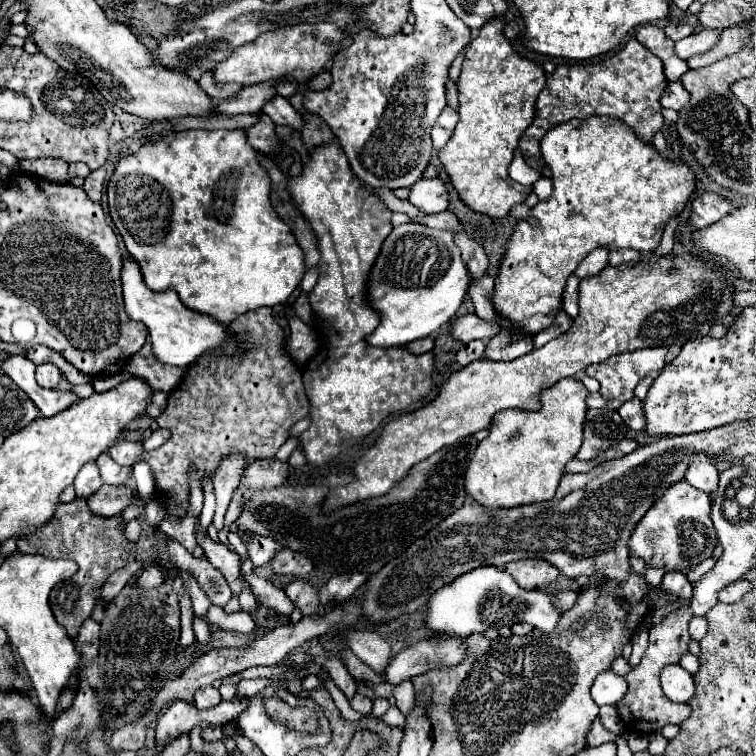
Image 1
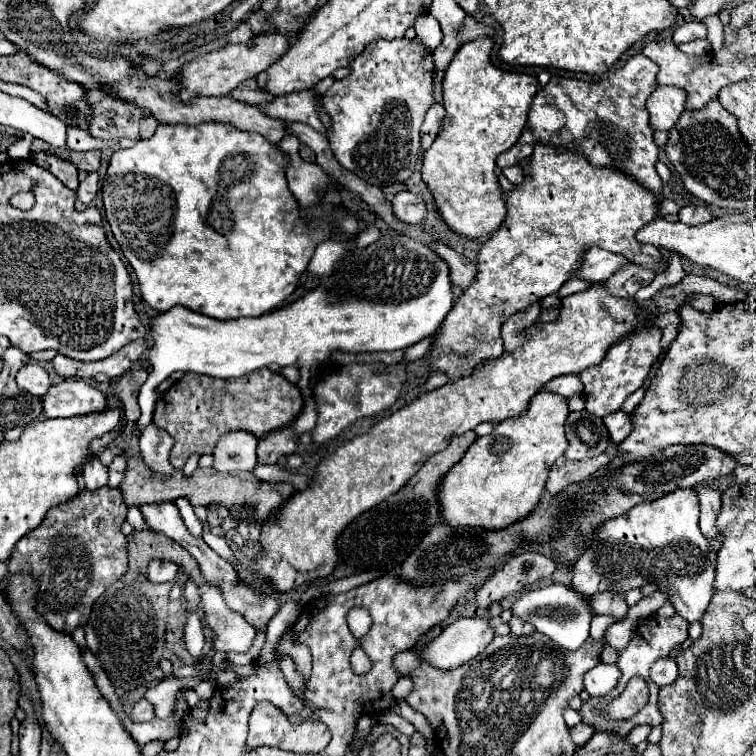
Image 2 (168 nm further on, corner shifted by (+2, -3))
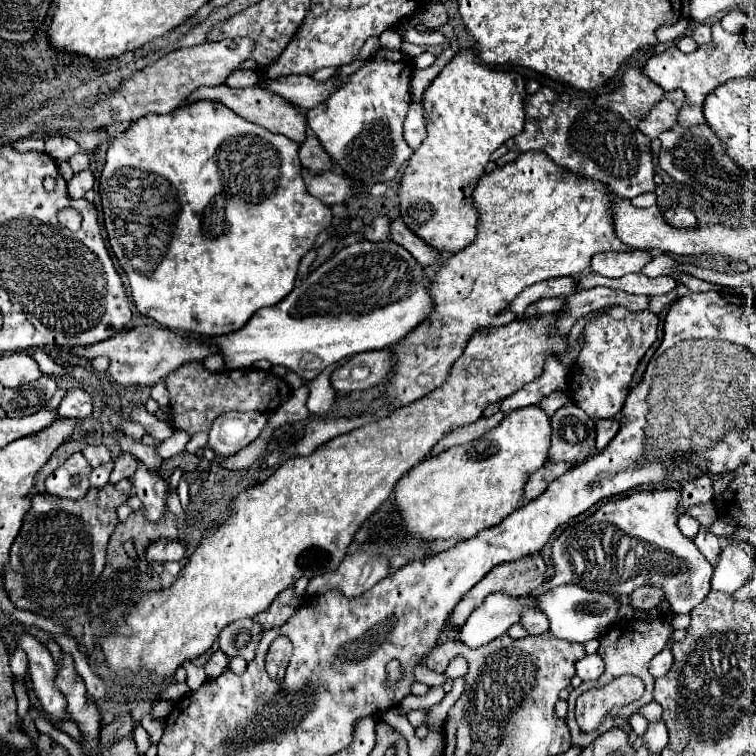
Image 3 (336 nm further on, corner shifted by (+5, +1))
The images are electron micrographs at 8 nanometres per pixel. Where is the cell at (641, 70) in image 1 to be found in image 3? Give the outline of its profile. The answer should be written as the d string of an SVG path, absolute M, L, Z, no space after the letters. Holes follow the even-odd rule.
M627 69L621 87L609 95L569 99L543 87L525 101L525 129L505 145L519 153L541 151L565 171L603 183L615 197L633 199L655 189L651 141L637 125L663 95L665 91L645 77L641 69Z

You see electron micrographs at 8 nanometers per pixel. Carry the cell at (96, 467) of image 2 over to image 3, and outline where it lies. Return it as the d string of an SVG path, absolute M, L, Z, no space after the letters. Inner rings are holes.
M103 463L99 467L93 469L89 481L91 481L91 487L103 487L107 481L109 481L109 475L113 471L113 463Z

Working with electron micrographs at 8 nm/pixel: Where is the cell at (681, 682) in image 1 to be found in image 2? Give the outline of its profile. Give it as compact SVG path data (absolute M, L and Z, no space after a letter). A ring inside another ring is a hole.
M666 657L666 659L660 659L652 665L650 669L650 677L652 681L658 685L658 687L668 687L676 681L678 677L678 667L676 667L676 661Z

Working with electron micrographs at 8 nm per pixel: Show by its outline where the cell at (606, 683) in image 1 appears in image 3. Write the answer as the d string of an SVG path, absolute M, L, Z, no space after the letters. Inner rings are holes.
M593 653L593 655L585 655L583 659L579 659L575 663L575 669L577 669L577 675L585 681L585 679L597 679L601 673L603 673L603 659Z

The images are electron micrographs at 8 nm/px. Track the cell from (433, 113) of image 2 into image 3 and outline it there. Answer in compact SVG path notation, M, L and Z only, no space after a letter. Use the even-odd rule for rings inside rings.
M411 103L403 123L403 135L411 149L417 149L419 143L425 139L425 117L421 103Z

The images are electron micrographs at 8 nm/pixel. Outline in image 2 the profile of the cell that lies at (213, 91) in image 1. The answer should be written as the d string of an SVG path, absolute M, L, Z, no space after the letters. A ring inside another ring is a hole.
M248 79L244 83L240 83L232 93L230 93L232 99L236 101L244 101L244 103L250 103L250 105L266 105L272 95L268 93L260 93L258 85L256 85L256 79Z

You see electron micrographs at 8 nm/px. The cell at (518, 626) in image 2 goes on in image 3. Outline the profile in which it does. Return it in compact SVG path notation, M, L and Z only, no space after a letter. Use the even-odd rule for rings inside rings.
M525 609L521 615L521 625L529 631L529 635L541 635L549 629L549 619L541 611Z

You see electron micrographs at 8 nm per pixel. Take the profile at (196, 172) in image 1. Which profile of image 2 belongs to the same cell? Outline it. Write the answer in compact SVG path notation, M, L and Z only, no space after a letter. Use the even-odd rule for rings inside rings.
M200 123L200 125L158 125L156 133L150 139L140 139L134 147L130 149L120 149L112 155L108 173L104 177L102 185L102 195L104 195L104 211L106 219L110 223L110 229L132 265L138 285L142 291L142 299L154 309L154 311L168 311L174 305L182 305L190 311L214 317L214 319L236 319L236 317L258 317L274 307L282 305L296 289L300 275L306 271L314 249L318 243L330 237L330 225L326 221L314 221L316 225L308 225L300 213L298 213L298 203L294 195L290 193L286 185L286 175L284 175L284 165L286 159L280 155L280 151L268 143L262 135L258 133L244 133L232 125L222 125L222 123Z

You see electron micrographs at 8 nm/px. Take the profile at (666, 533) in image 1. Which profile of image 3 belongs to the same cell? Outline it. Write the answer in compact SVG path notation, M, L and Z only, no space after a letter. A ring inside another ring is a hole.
M675 489L637 491L629 497L621 497L621 499L603 503L591 517L569 525L553 541L551 561L553 561L555 573L535 593L543 595L545 591L551 591L559 585L573 583L573 585L579 585L589 591L601 591L601 593L609 593L609 595L629 595L635 589L639 589L641 585L657 585L659 589L663 589L663 593L675 613L689 613L709 593L713 567L705 561L705 557L699 553L699 549L693 545L693 541L687 539L679 531L677 503L679 503L679 491L675 491Z

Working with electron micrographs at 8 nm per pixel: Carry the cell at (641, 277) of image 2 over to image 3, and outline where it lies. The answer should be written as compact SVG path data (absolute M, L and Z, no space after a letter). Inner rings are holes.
M607 287L581 289L577 291L577 295L567 297L567 303L561 311L557 325L553 325L551 335L567 335L569 329L575 325L575 321L579 321L583 315L597 311L597 309L605 309L607 305L621 305L637 313L637 311L649 309L649 297L637 297L625 291L607 289Z

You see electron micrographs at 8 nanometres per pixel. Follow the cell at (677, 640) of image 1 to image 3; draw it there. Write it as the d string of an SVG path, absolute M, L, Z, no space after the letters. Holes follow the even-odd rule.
M661 615L661 617L657 617L657 619L647 619L647 621L641 621L641 619L619 619L601 639L599 639L599 649L597 649L597 653L603 657L603 661L605 661L605 671L603 671L603 675L597 679L597 681L583 681L577 689L573 689L571 691L571 695L569 695L569 715L567 715L567 725L569 725L569 731L571 731L571 739L573 739L573 745L575 747L587 747L589 743L593 743L593 739L598 737L603 733L603 731L609 731L611 727L615 727L614 717L616 715L625 715L625 717L629 717L633 711L637 711L637 709L641 709L641 705L645 705L645 703L649 703L649 701L653 701L653 685L655 685L655 677L649 673L649 661L667 645L667 639L671 637L671 633L673 633L673 629L671 629L671 615ZM627 673L631 673L631 675L635 675L635 677L641 677L643 679L643 683L645 683L645 693L643 693L643 697L639 699L639 701L634 701L627 706L623 706L619 709L614 709L610 712L610 716L605 718L602 724L599 726L599 729L591 731L591 733L583 733L581 729L577 729L577 723L575 723L575 717L573 717L573 707L575 707L575 699L583 693L583 691L587 691L587 689L591 689L591 687L603 687L603 685L607 685L609 681L613 681L615 677L619 677L619 675L627 675Z

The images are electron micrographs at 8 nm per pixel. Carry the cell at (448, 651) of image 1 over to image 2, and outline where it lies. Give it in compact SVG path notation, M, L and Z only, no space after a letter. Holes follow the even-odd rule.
M464 617L448 625L434 641L430 641L420 653L420 661L430 663L436 669L450 671L474 659L492 641L494 631L488 619Z

